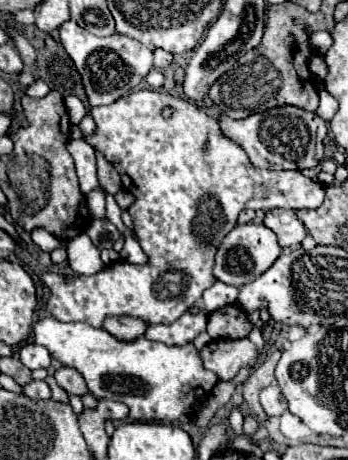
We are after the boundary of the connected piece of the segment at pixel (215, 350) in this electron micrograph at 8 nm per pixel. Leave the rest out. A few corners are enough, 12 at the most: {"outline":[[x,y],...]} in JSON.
{"outline":[[249,338],[211,340],[201,350],[205,368],[231,380],[255,366]]}

